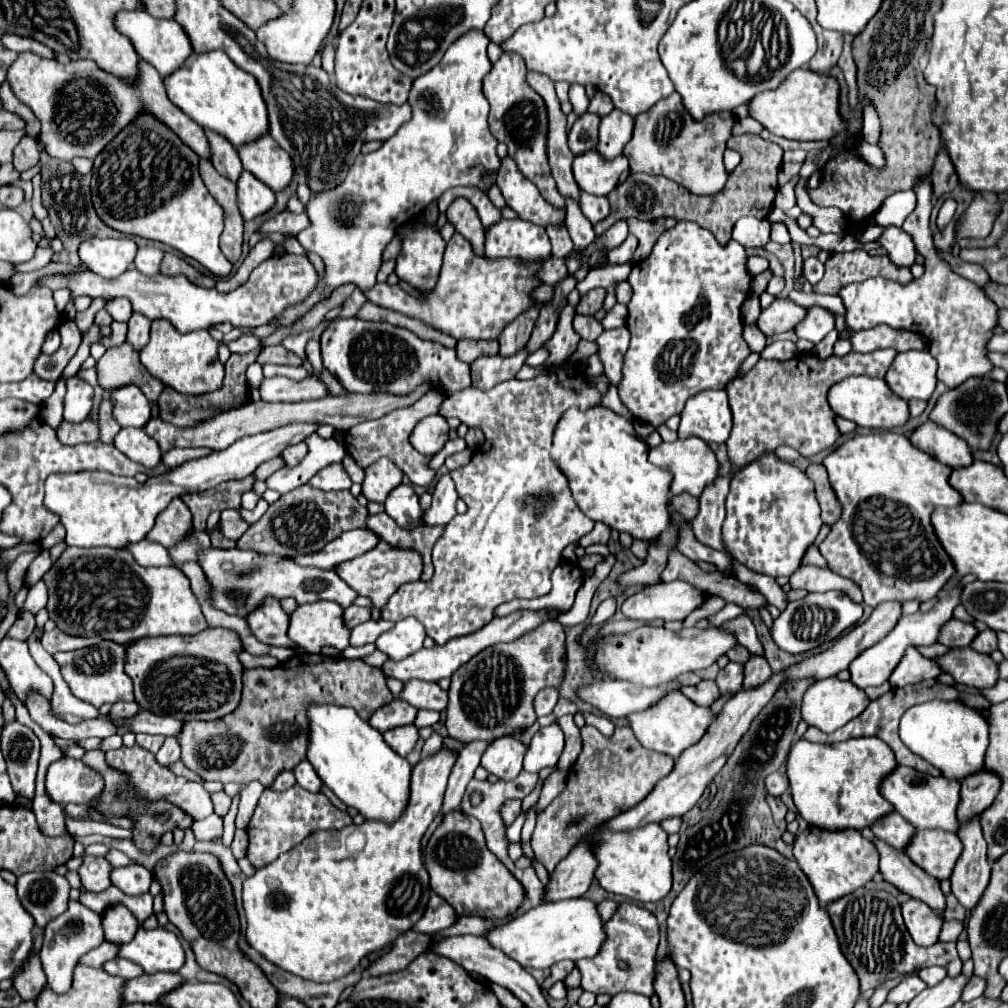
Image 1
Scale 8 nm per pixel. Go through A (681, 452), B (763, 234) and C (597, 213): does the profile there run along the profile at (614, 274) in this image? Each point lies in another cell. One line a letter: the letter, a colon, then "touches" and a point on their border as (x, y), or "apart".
A: apart
B: apart
C: apart

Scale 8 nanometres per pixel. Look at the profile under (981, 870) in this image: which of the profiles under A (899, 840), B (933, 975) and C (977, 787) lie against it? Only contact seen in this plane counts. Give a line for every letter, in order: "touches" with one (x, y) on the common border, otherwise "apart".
A: apart
B: apart
C: touches (970, 818)

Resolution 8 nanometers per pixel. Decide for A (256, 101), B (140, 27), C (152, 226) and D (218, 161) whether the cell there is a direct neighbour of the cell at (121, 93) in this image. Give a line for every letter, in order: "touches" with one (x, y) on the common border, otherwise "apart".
A: touches (179, 107)
B: touches (153, 66)
C: touches (156, 119)
D: touches (208, 143)

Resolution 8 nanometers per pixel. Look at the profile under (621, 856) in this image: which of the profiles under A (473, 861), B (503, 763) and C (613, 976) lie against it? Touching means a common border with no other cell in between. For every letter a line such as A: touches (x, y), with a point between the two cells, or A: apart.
A: apart
B: apart
C: touches (635, 902)

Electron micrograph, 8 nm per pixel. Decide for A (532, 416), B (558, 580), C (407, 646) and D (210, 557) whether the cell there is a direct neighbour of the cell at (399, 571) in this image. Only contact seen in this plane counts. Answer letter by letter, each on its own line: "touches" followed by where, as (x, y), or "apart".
A: touches (398, 588)
B: apart
C: apart
D: touches (346, 582)

